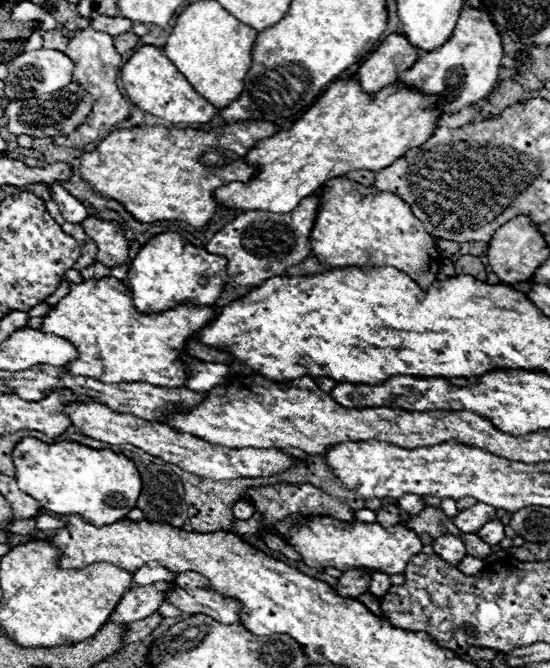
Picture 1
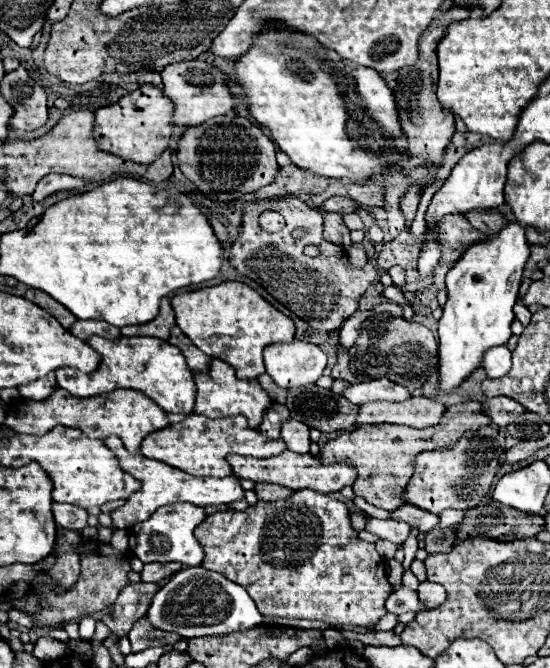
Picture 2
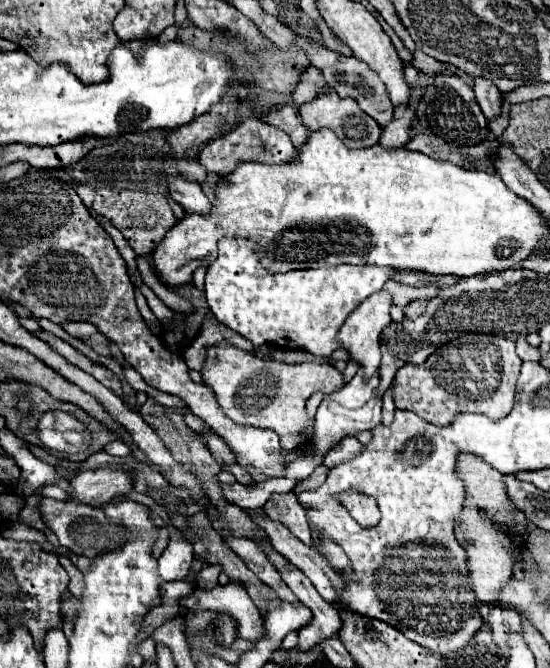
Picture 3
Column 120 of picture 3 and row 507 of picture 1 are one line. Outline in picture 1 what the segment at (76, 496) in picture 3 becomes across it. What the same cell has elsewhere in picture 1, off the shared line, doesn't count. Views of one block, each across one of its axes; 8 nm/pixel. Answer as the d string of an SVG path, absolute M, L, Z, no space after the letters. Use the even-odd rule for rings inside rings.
M472 506L472 508L466 508L462 510L456 518L454 518L454 526L464 532L464 534L474 534L476 530L480 530L486 522L494 520L496 518L496 508L492 506Z

